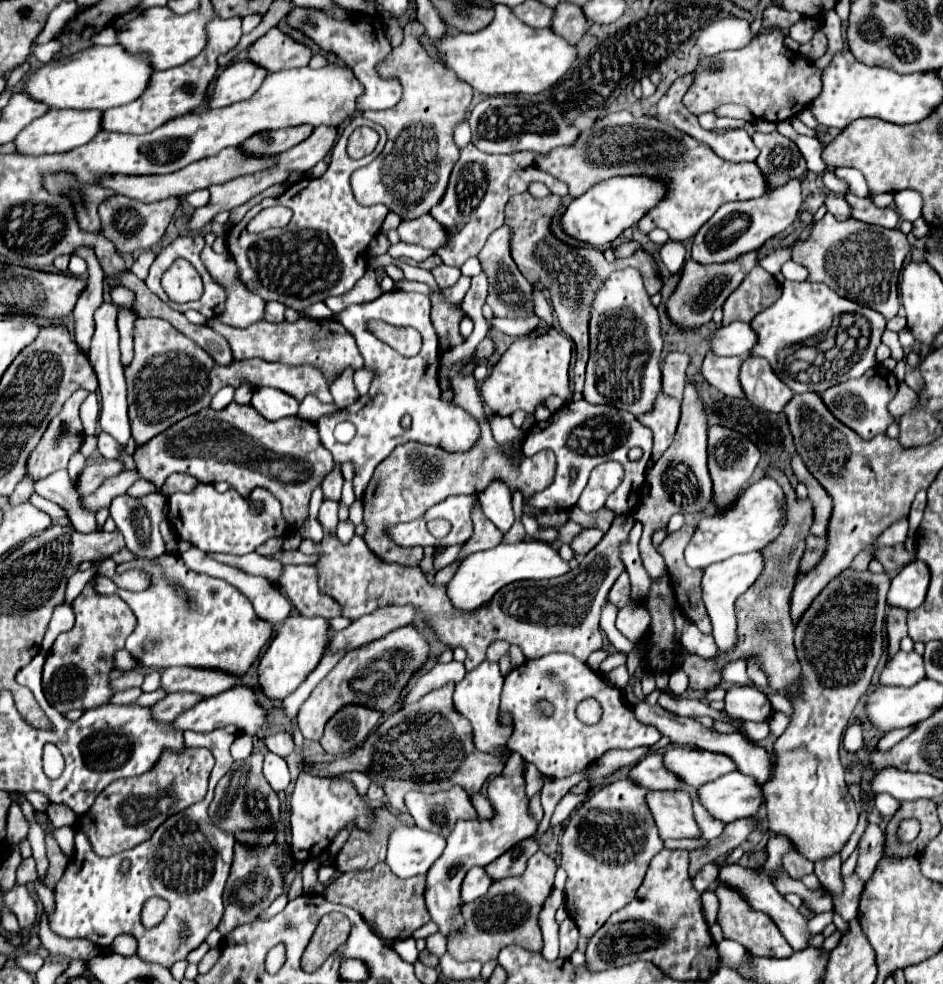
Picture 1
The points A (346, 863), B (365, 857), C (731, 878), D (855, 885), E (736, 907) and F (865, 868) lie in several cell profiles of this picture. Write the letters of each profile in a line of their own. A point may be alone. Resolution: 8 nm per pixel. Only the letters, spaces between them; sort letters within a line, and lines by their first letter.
A B
C
D
E
F

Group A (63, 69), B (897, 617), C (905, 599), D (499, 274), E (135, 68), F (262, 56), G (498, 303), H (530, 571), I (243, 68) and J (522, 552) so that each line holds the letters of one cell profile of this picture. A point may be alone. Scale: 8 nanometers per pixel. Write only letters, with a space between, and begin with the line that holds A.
A E
B
C
D G
F
H J
I

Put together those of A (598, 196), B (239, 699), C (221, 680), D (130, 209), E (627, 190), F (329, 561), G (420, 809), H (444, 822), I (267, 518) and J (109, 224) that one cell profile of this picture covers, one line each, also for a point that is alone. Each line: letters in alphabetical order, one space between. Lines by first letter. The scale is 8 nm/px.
A E
B
C
D J
F
G H
I

